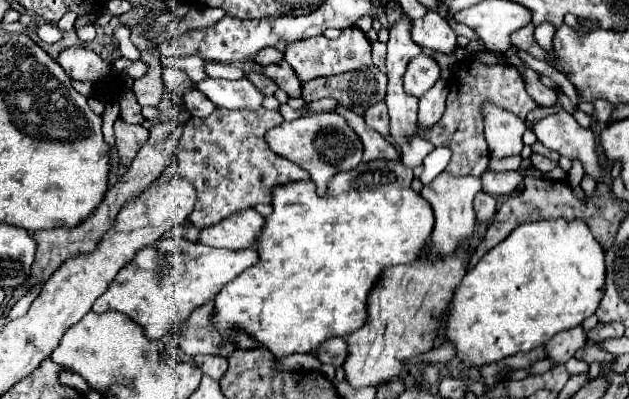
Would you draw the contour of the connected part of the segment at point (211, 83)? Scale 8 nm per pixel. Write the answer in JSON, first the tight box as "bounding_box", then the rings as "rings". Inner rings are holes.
{"bounding_box":[195,77,265,109],"rings":[[[205,77],[203,81],[195,83],[195,89],[215,103],[215,107],[225,109],[259,109],[261,101],[265,99],[265,95],[259,93],[245,77],[239,81]]]}

